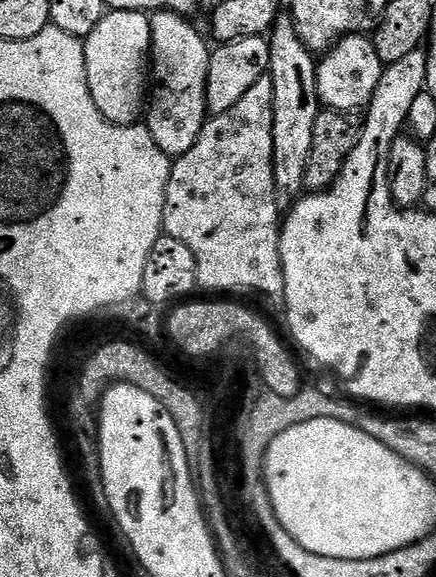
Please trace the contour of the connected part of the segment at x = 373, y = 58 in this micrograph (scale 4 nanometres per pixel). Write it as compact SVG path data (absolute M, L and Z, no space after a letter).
M351 33L338 40L317 60L317 65L316 85L319 104L331 111L351 113L358 113L369 107L384 70L380 53L376 53L373 38L366 36L365 39L362 33Z

